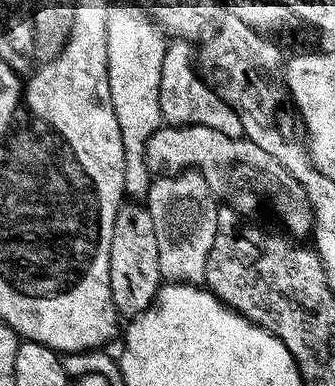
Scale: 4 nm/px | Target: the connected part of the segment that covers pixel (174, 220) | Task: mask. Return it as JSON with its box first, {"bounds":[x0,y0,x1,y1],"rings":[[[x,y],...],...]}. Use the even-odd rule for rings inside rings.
{"bounds":[147,170,219,285],"rings":[[[192,170],[158,175],[149,185],[147,207],[151,222],[155,222],[162,281],[204,285],[207,258],[217,233],[219,207],[219,201],[205,179]]]}

